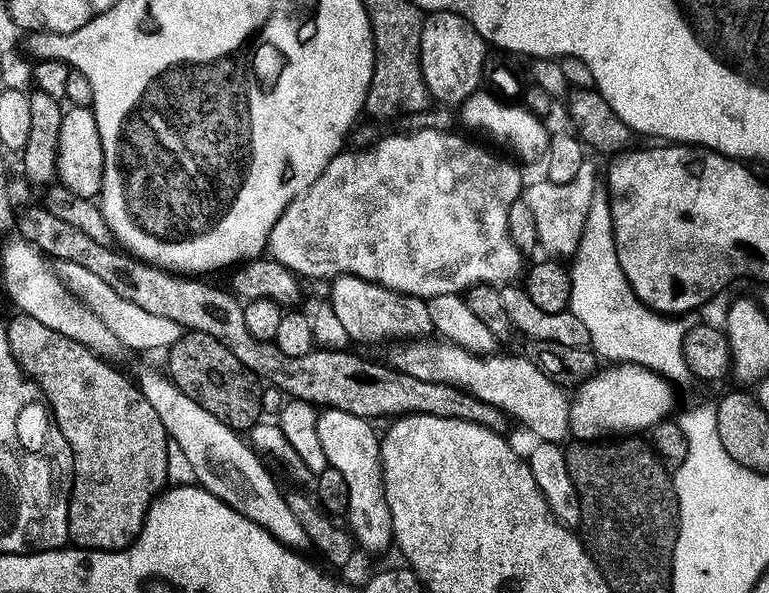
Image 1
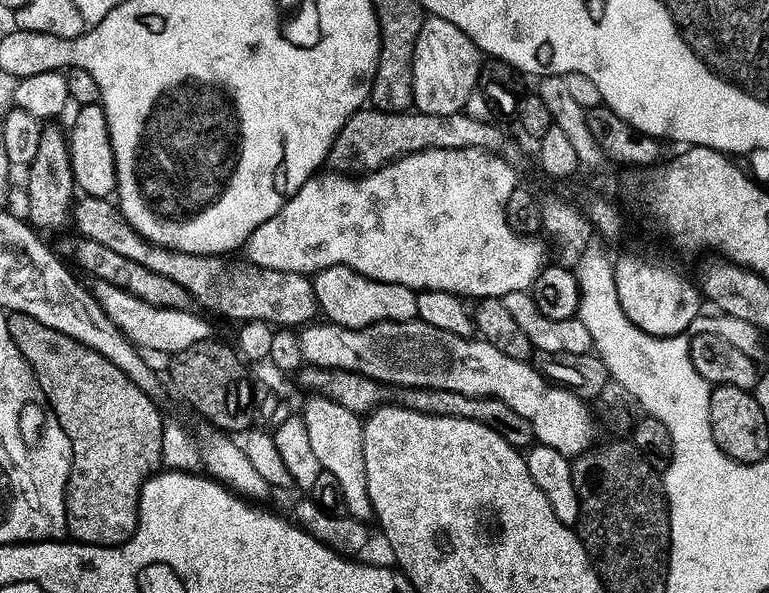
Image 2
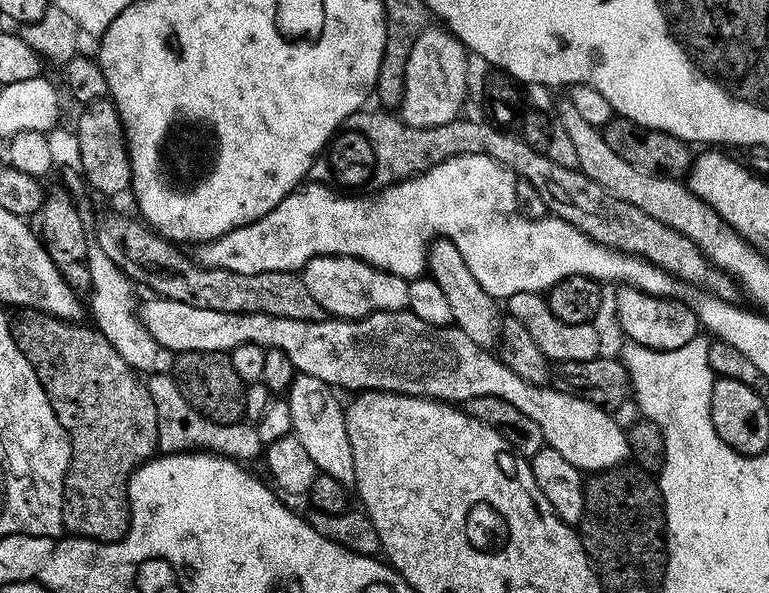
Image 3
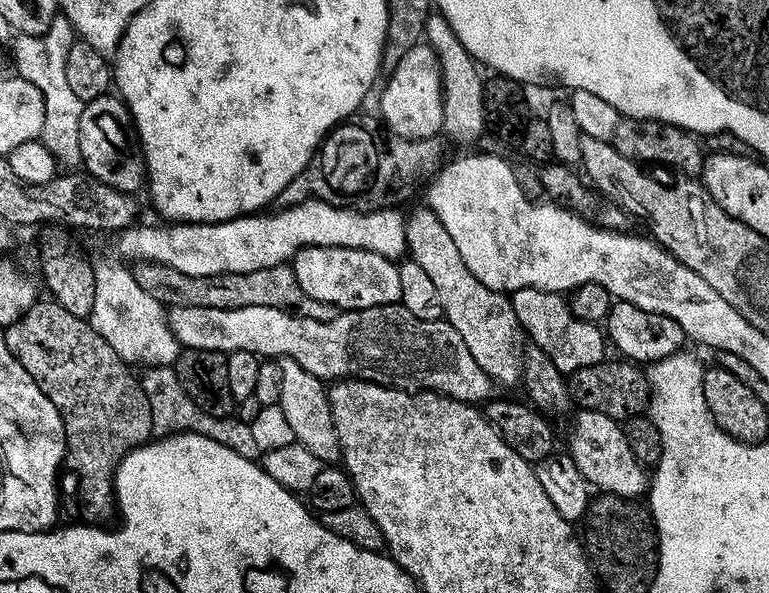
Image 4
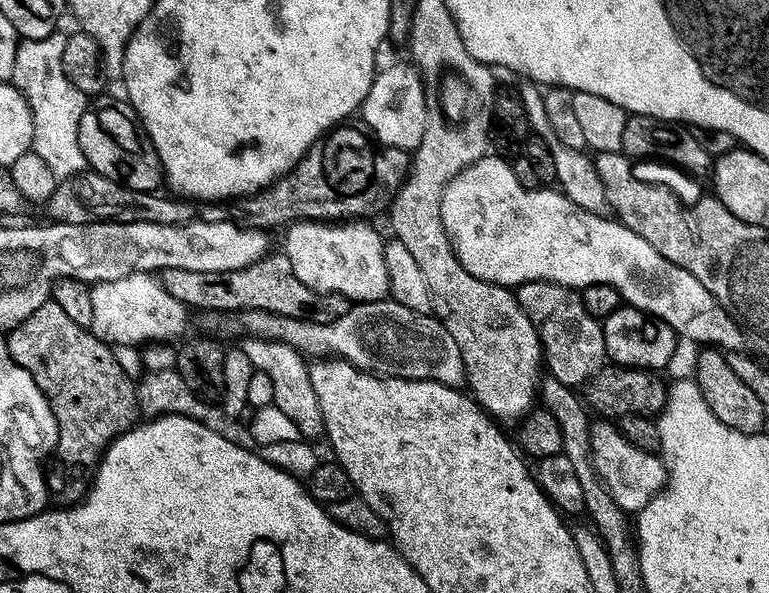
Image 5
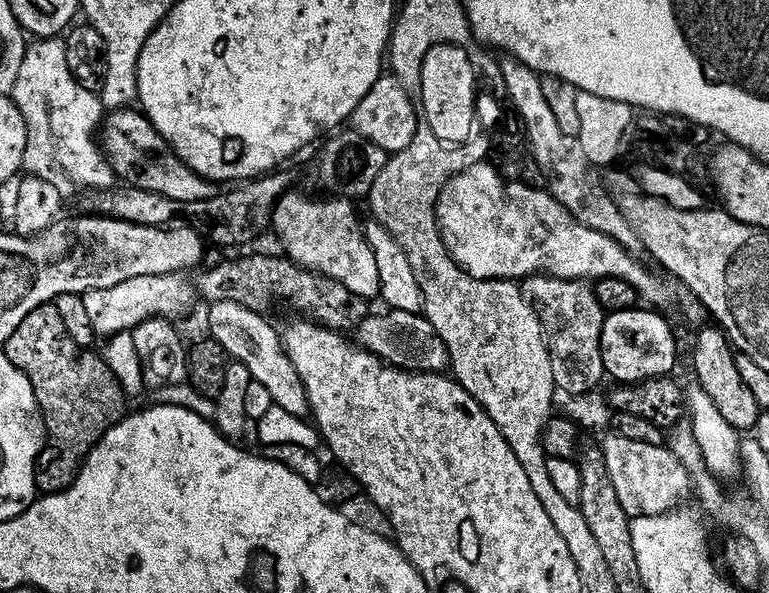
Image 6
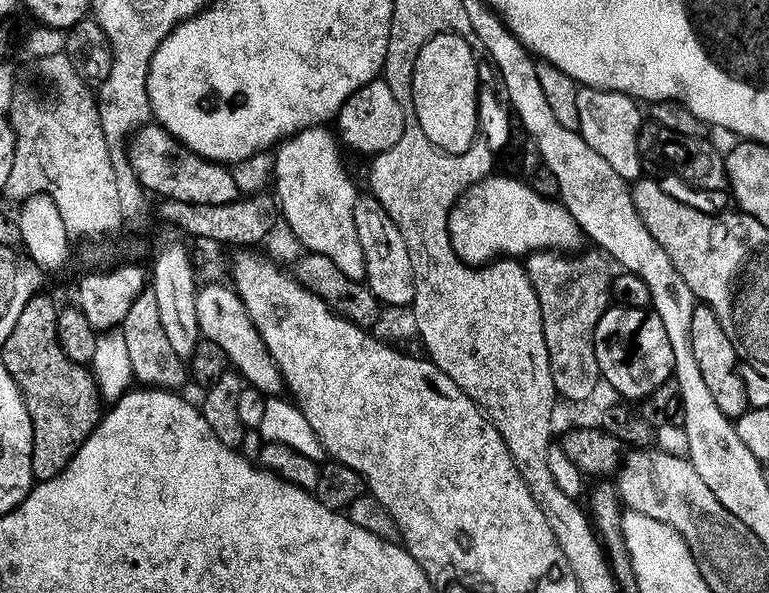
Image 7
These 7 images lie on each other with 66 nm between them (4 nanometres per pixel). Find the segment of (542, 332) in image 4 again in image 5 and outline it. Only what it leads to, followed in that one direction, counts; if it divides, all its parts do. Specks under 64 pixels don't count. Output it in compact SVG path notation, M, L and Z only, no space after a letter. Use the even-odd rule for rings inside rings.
M535 280L519 285L515 293L517 302L536 327L542 360L552 378L576 390L606 367L608 351L604 341L604 325L588 313L577 289Z

